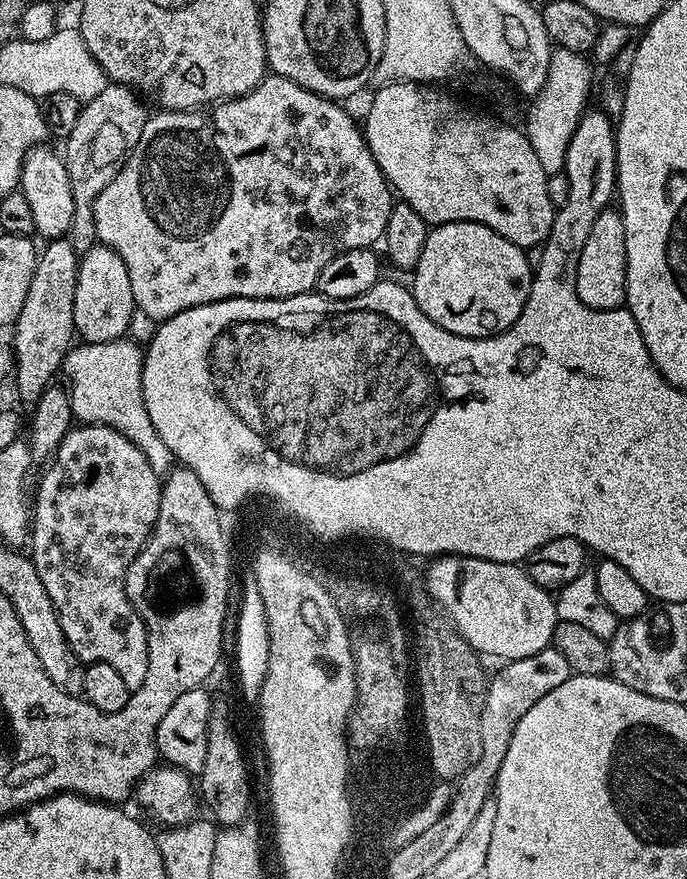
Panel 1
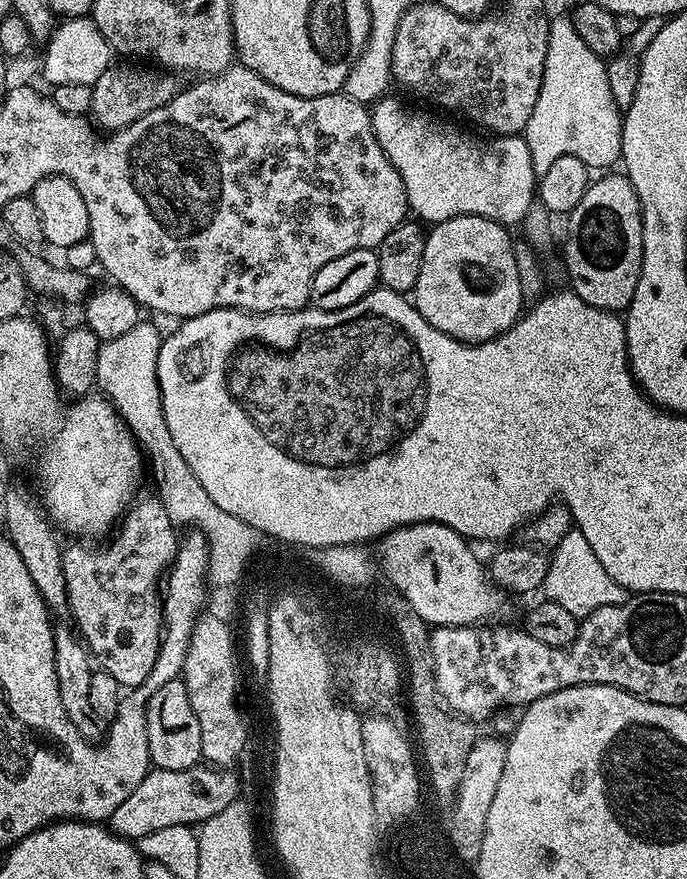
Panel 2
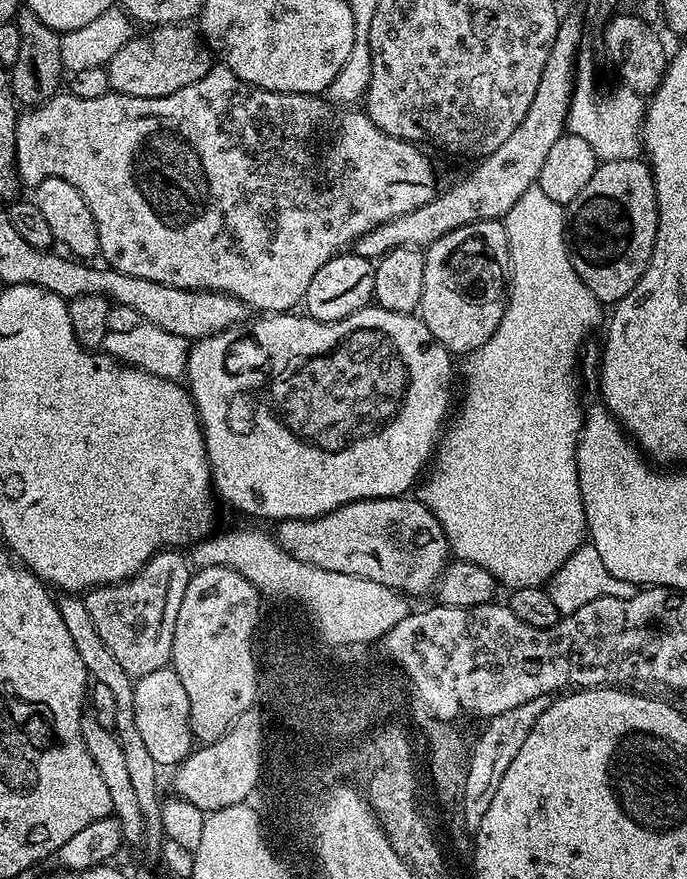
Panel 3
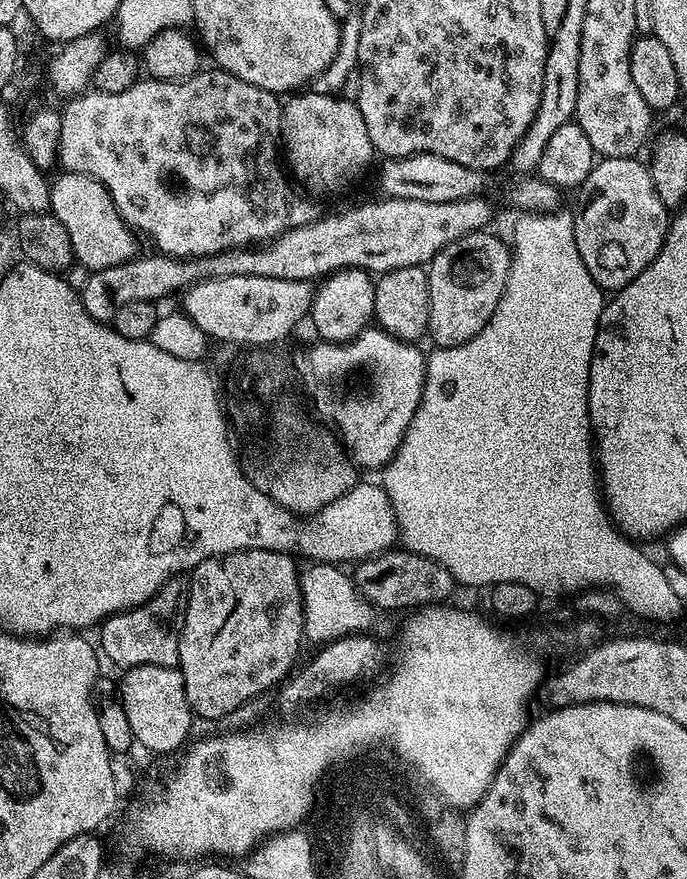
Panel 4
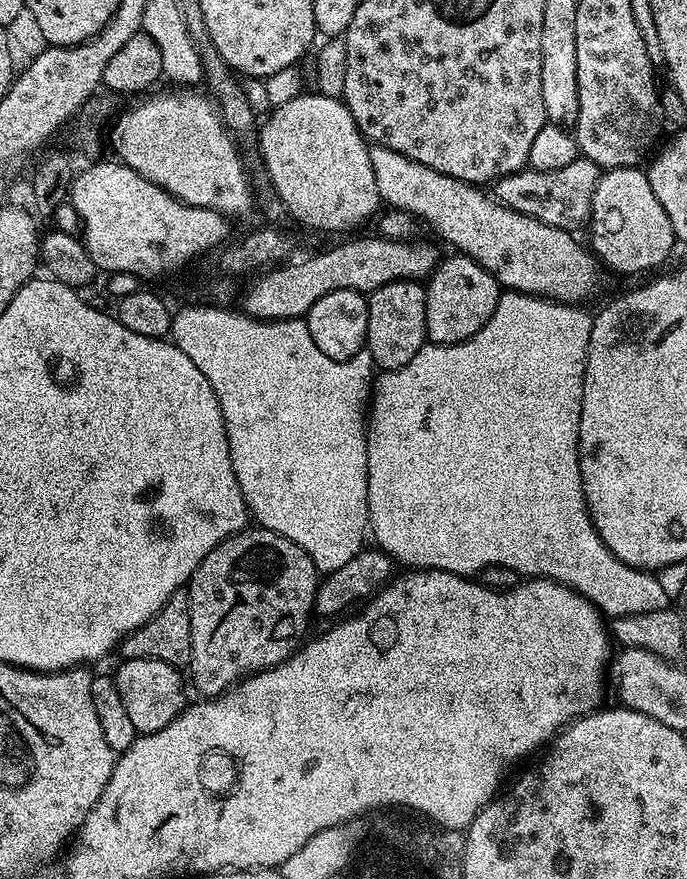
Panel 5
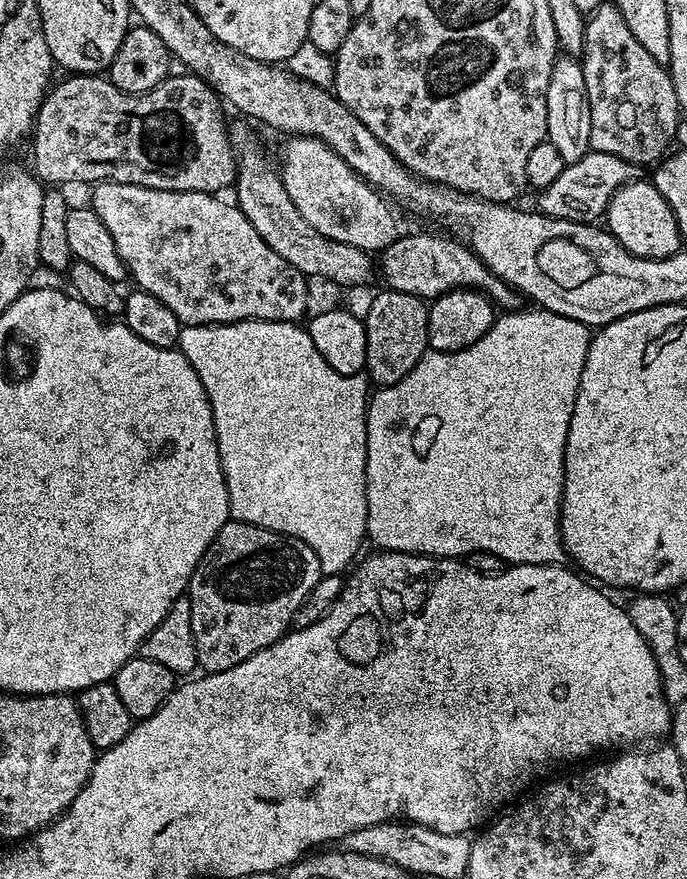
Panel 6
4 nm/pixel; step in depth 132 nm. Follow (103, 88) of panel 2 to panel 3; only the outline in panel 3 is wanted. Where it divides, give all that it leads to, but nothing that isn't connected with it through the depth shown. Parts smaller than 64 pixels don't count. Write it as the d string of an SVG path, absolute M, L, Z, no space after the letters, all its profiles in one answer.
M157 25L147 29L138 37L131 37L126 46L111 59L106 65L111 89L115 92L124 93L130 97L166 97L180 90L184 86L193 85L200 81L214 67L214 56L211 49L201 38L201 35L187 25Z

